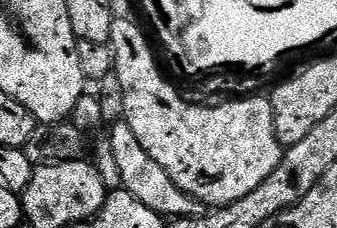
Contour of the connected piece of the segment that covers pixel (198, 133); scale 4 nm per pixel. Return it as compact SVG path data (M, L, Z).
M114 19L109 43L115 54L115 80L121 83L125 99L124 123L135 130L139 146L171 174L171 182L201 204L214 209L247 198L281 165L283 146L275 132L273 101L264 95L252 96L249 104L229 104L217 112L185 108L157 76L159 60L149 49L149 40L133 20Z

